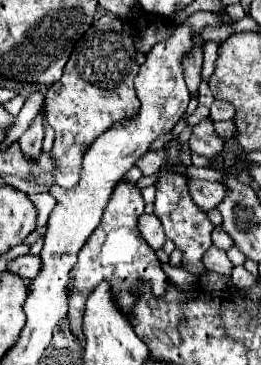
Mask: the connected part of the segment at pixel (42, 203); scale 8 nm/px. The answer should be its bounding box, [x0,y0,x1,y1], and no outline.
[26,192,56,229]

